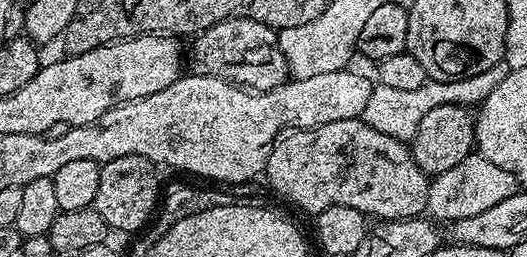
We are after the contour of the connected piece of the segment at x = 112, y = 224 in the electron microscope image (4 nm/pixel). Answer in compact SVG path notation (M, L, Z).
M122 156L113 158L101 167L101 183L97 186L94 208L105 218L108 229L119 232L135 232L146 229L156 215L161 200L161 184L155 177L156 165L144 156Z

